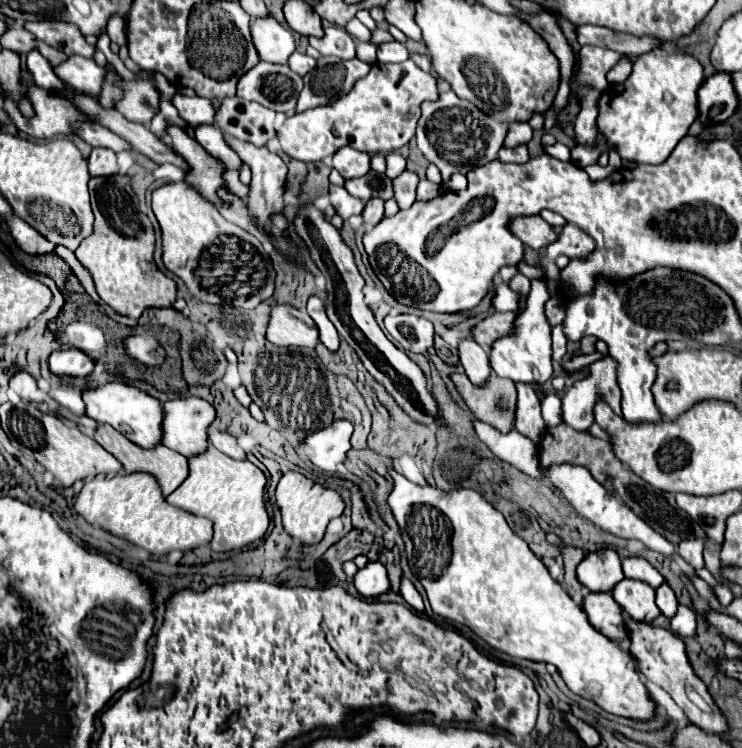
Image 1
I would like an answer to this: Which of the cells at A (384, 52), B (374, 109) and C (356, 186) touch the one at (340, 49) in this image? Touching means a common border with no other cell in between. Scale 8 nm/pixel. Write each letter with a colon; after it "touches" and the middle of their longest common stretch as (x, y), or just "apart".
A: apart
B: apart
C: apart

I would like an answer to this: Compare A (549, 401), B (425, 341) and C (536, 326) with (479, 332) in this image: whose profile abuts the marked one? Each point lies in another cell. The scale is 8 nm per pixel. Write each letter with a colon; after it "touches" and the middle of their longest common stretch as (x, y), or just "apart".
A: apart
B: apart
C: touches (505, 335)

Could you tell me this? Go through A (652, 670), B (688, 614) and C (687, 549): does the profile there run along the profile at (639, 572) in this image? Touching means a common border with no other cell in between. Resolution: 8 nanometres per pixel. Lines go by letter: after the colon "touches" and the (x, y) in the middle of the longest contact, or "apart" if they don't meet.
A: apart
B: apart
C: apart

